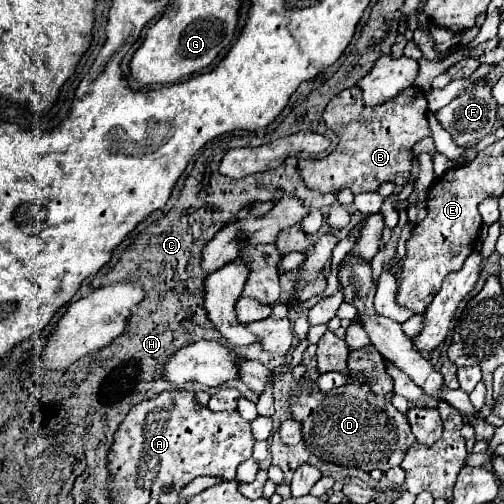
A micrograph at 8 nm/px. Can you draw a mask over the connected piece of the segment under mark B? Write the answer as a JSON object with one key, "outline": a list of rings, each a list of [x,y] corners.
{"outline":[[[359,87],[345,89],[325,107],[323,119],[327,127],[341,137],[341,143],[323,159],[299,161],[299,173],[309,189],[319,193],[339,193],[341,189],[351,189],[353,195],[359,195],[365,191],[379,191],[381,183],[387,181],[397,187],[409,183],[411,163],[415,159],[413,145],[431,137],[425,93],[419,87],[411,87],[399,97],[377,107],[367,107],[361,93],[363,91]]]}

